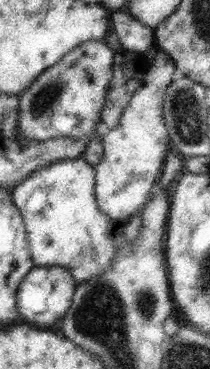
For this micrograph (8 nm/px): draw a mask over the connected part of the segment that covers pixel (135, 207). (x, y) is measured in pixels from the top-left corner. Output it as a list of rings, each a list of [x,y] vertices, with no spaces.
[[[155,44],[150,48],[154,48],[157,53],[154,61],[150,64],[150,67],[146,68],[140,87],[136,88],[134,95],[132,95],[130,101],[124,107],[117,126],[101,137],[101,144],[104,148],[103,156],[100,162],[93,167],[97,206],[100,208],[100,211],[103,211],[115,221],[126,221],[133,215],[140,214],[141,209],[147,205],[152,192],[156,188],[158,179],[162,176],[162,165],[164,165],[165,155],[170,149],[171,141],[166,129],[165,117],[163,116],[163,99],[170,83],[178,76],[177,67],[173,59],[161,49],[157,49]]]

